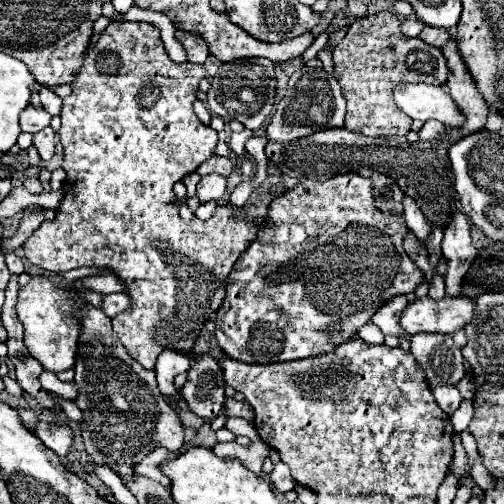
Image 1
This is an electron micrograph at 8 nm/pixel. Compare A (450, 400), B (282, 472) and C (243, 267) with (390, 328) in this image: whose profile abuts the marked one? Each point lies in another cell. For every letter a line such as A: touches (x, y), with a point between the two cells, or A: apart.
A: apart
B: apart
C: touches (383, 304)

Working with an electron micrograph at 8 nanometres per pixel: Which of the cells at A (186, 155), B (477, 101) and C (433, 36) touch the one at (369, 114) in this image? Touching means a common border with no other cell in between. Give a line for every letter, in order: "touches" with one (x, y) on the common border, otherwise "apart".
A: apart
B: touches (446, 65)
C: touches (427, 43)

